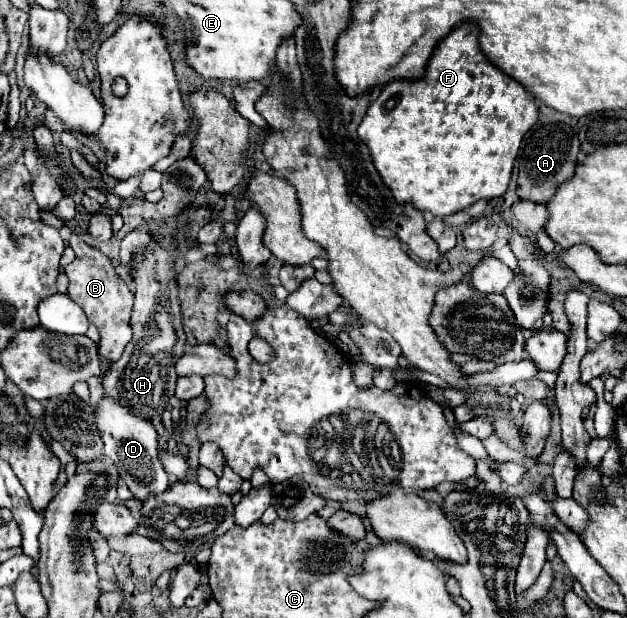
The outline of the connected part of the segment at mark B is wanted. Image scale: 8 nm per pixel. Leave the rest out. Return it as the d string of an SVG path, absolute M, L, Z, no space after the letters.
M79 236L69 238L69 246L75 250L75 260L65 266L65 274L69 278L67 294L85 310L89 322L93 322L101 334L99 352L111 362L119 360L127 342L133 338L131 332L131 310L133 310L133 290L125 284L113 268L113 262L97 248L85 244Z

